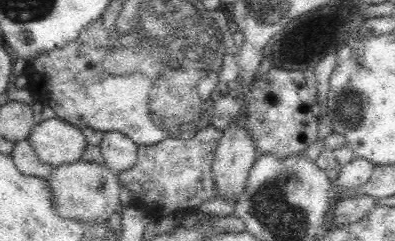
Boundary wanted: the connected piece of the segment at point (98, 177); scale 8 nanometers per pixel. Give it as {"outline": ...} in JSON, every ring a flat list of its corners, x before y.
{"outline":[[81,159,54,169,44,178,53,191,53,206,61,218,95,224,106,220,117,210,120,200,119,177,103,164]]}

